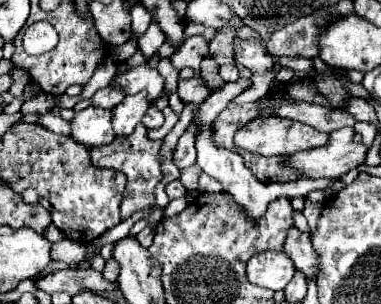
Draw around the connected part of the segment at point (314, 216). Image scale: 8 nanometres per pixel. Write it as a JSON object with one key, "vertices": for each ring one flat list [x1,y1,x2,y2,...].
{"vertices":[[305,199,305,209,303,209,303,215,307,217,309,225,311,225,311,231,315,231,315,223,319,219,319,213,321,213,321,205,315,205,311,203,309,199]]}

